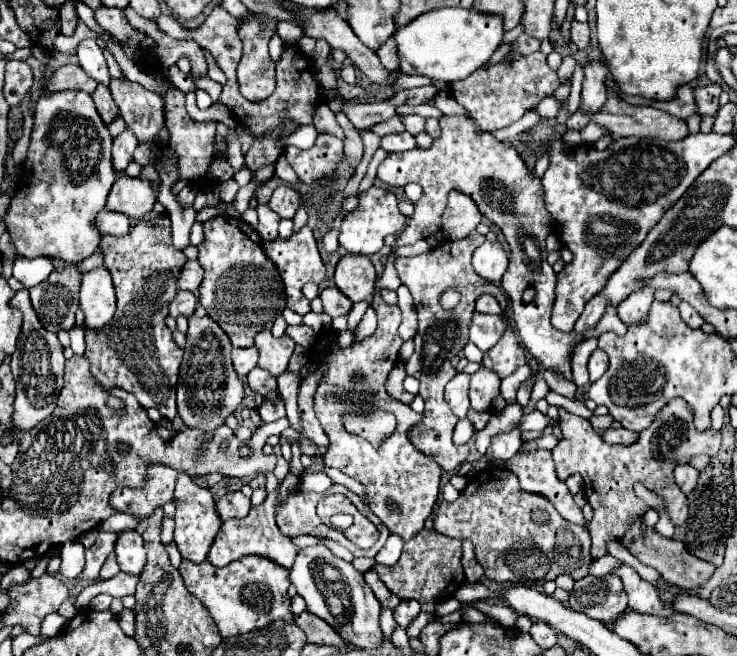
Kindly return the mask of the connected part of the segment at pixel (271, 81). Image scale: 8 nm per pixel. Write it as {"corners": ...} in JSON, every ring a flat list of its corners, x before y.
{"corners":[[265,16,241,20,239,36,243,40,243,56,237,68,237,80,247,100,263,100,275,90,275,62,267,50,275,24,275,18]]}

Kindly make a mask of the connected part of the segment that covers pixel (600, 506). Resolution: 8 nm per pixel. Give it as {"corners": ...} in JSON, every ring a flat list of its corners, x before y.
{"corners":[[673,398,669,404,665,404,651,422,651,426,641,430,639,438,627,446,625,444,609,446,593,430,589,420,571,414,565,408,559,408,557,424,563,434,559,444,553,448,557,476,565,480,569,474,579,472,583,476,583,492,587,496,587,502,595,510,595,516,589,522,593,558,601,558,607,554,605,552,607,540,611,538,619,540,625,534,625,528,629,526,629,520,633,516,643,516,643,502,633,492,635,482,641,482,647,488,661,494,665,498,673,524,675,526,683,524,689,516,689,506,687,496,677,488,673,480,673,468,677,464,687,464,695,454,715,456,721,448,721,432,713,428,697,430,693,422,693,410,683,398]]}

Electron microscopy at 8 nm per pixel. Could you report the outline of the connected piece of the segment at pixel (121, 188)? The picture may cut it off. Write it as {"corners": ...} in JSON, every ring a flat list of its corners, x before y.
{"corners":[[123,176,123,178,115,180,115,184,109,192,105,210,119,212,129,218,141,220,147,212,151,212,153,204,155,204,155,196,153,196,151,184,147,180]]}

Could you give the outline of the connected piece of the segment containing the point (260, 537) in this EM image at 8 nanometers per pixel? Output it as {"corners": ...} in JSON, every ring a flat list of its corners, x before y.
{"corners":[[278,444,278,445,275,445,275,446,273,446,273,452,274,452,274,453,275,453,275,454,276,454,276,456,277,456,277,457,278,457,278,461,277,461,277,466,276,466,276,468,275,468,275,470,274,470,274,472,273,472,273,473,274,473,274,475,275,475,275,476,276,476,276,478,277,478,277,480,278,480,278,484,279,484,279,485,278,485,278,488,277,488,277,489,276,489,276,490,271,490,271,494,269,494,269,496,267,496,267,498,265,498,265,502,263,502,263,504,261,504,261,506,259,506,259,508,251,508,251,512,249,512,249,516,245,516,245,518,241,518,241,520,235,520,235,518,233,518,233,520,227,520,227,522,223,522,223,524,221,524,221,528,219,528,219,532,217,532,217,536,215,536,215,540,213,540,213,544,211,544,211,550,209,550,209,556,207,556,207,560,209,560,209,562,211,562,211,564,215,564,215,566,225,566,225,564,229,564,229,562,233,562,233,560,237,560,237,558,239,558,239,556,243,556,243,554,259,554,259,556,269,556,269,558,271,558,271,560,273,560,273,562,277,562,277,564,281,564,281,566,285,566,285,568,291,568,291,564,293,564,293,560,295,560,295,554,297,554,297,550,299,550,299,548,295,548,295,546,293,546,293,544,291,544,291,540,289,540,289,538,287,538,287,536,283,536,283,534,281,534,281,530,279,530,279,528,277,528,277,522,275,522,275,496,277,496,277,493,278,493,278,490,279,490,279,486,280,486,280,485,281,485,281,483,282,483,282,482,283,482,283,480,284,480,284,479,285,479,285,477,286,477,286,476,287,476,287,474,288,474,288,473,289,473,289,462,287,462,287,461,286,461,286,460,285,460,285,459,284,459,284,458,283,458,283,456,282,456,282,453,281,453,281,445,280,445,280,444]]}

